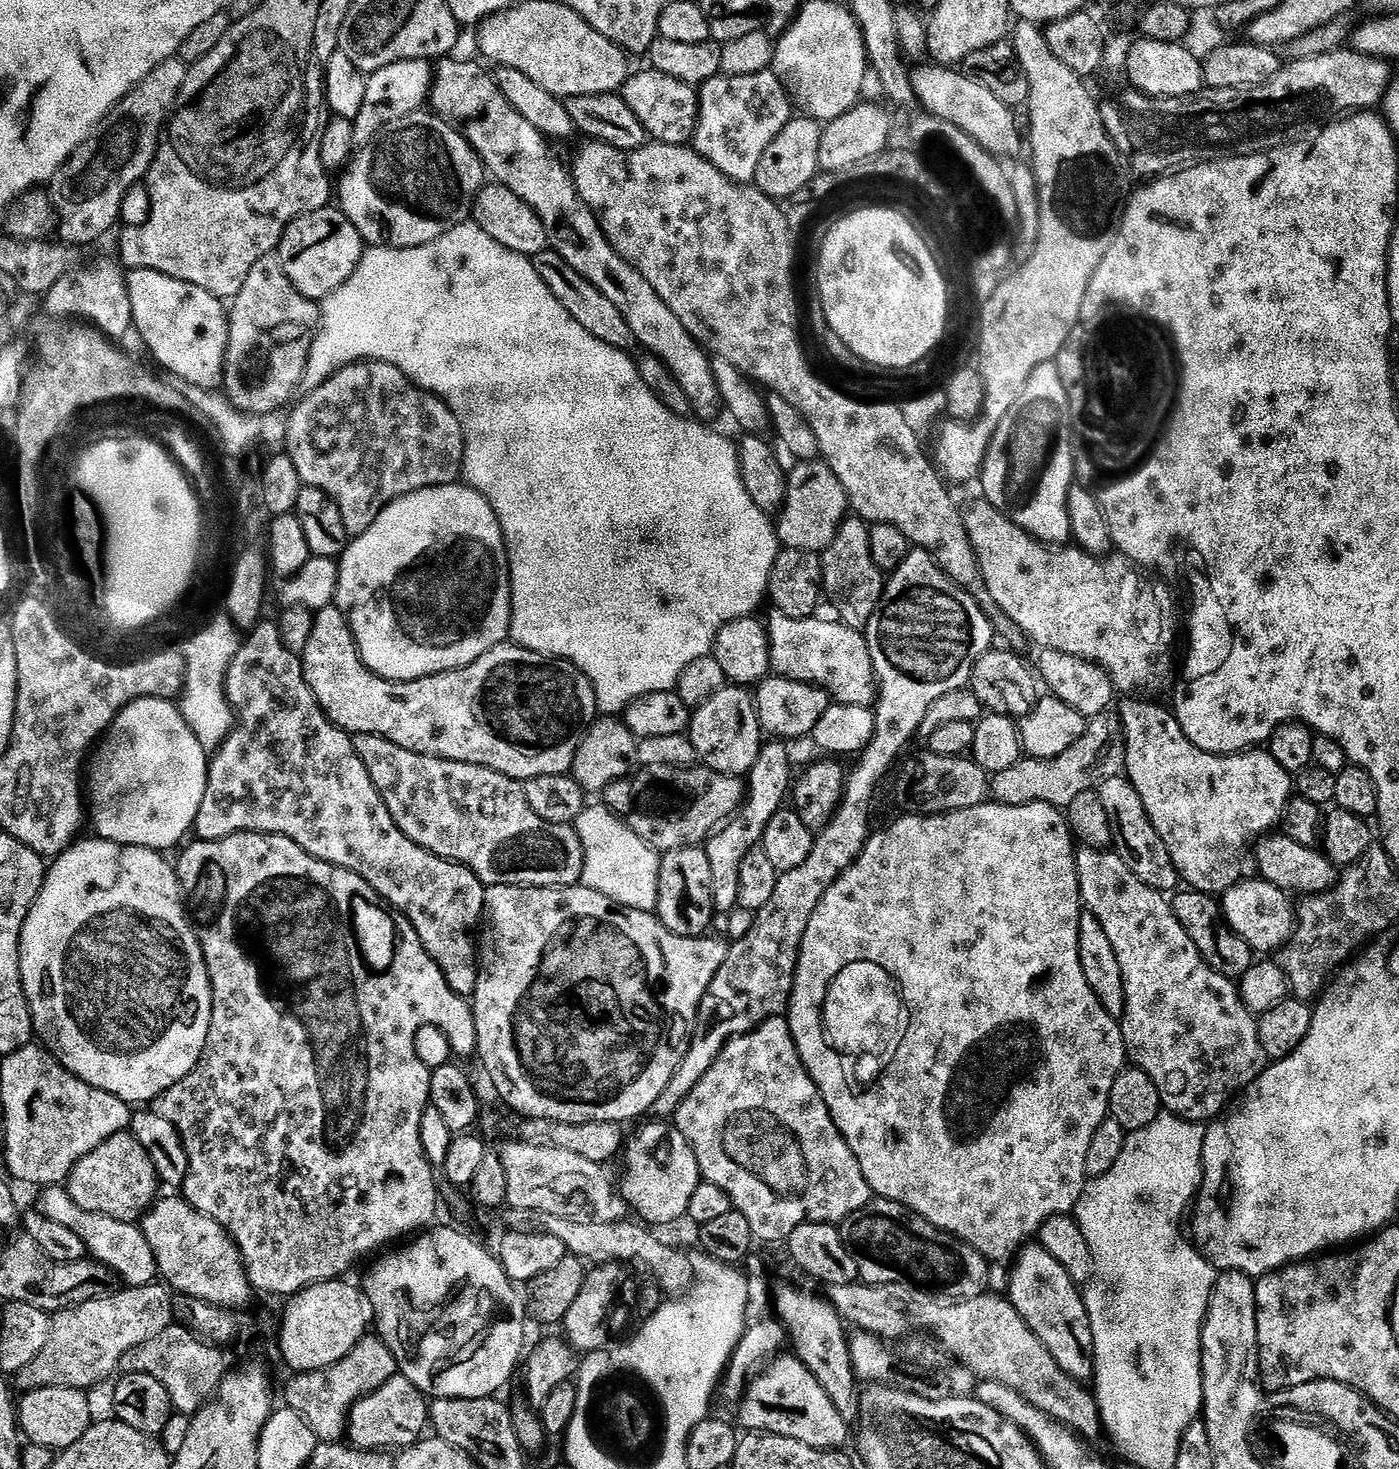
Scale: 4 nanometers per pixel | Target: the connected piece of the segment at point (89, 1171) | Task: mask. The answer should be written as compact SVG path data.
M131 1131L114 1134L109 1140L102 1142L102 1146L86 1154L86 1158L79 1160L68 1175L66 1187L70 1198L74 1198L74 1202L78 1202L82 1210L106 1214L127 1224L137 1223L158 1196L154 1162L150 1162L150 1154L146 1154L146 1150L138 1146Z

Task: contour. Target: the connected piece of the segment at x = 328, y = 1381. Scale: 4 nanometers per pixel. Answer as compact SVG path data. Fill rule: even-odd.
M369 1334L332 1368L295 1373L286 1386L284 1402L307 1421L314 1430L317 1441L335 1444L345 1439L348 1413L354 1404L378 1390L379 1386L385 1385L398 1371L397 1360L393 1358L392 1351L377 1335Z

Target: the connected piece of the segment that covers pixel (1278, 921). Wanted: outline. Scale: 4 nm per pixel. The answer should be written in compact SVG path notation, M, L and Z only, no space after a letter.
M1249 878L1223 893L1222 907L1230 927L1250 945L1253 953L1276 954L1294 935L1294 904L1288 900L1291 900L1289 893L1278 886L1259 878Z

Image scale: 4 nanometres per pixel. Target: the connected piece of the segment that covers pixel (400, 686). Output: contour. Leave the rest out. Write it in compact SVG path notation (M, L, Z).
M335 606L321 608L315 613L310 642L302 659L310 690L318 698L328 720L343 732L352 736L374 734L394 742L394 746L402 746L402 750L477 764L506 774L511 780L527 782L543 776L569 775L581 742L598 719L594 686L586 674L572 664L542 658L512 642L491 648L470 666L453 672L405 682L384 680L375 676L360 659L352 625L348 623L347 615Z

